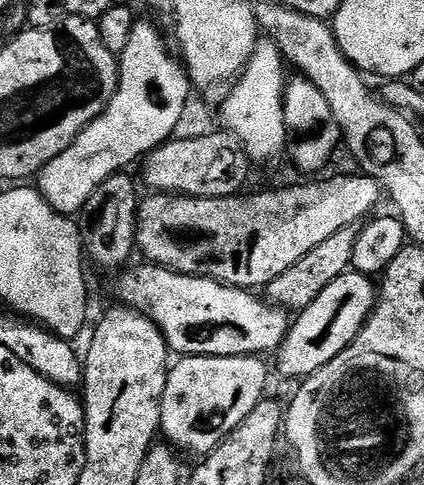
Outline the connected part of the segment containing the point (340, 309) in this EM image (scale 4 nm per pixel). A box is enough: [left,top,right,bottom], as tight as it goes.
[276,271,376,378]

